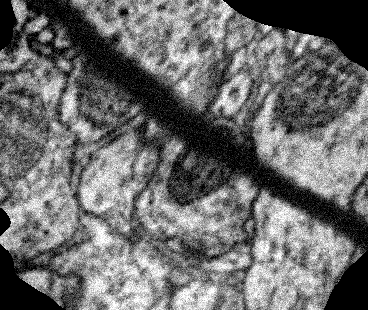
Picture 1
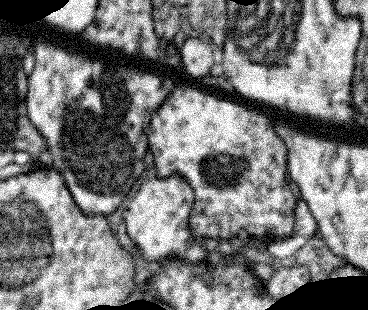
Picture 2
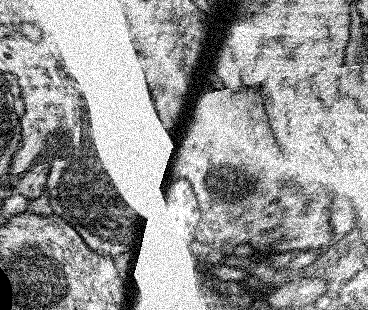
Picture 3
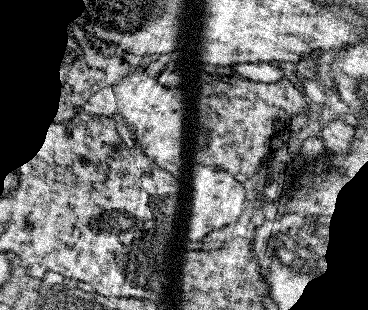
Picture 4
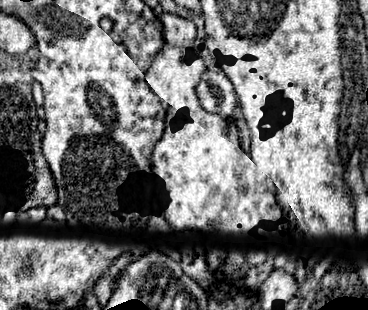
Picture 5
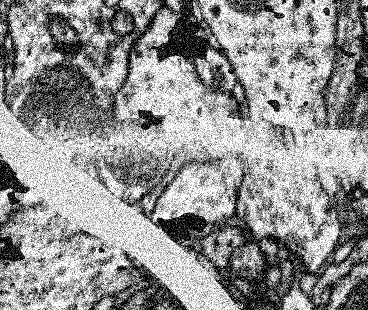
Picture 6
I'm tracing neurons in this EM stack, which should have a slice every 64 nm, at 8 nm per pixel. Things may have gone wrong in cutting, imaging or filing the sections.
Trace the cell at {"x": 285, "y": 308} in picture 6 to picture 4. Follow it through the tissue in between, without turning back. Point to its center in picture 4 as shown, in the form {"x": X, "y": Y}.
{"x": 338, "y": 138}

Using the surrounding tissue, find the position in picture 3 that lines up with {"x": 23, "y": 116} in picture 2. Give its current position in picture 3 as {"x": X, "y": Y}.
{"x": 5, "y": 153}

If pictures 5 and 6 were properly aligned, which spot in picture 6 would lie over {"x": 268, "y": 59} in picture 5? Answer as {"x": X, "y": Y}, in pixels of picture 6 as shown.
{"x": 263, "y": 37}

